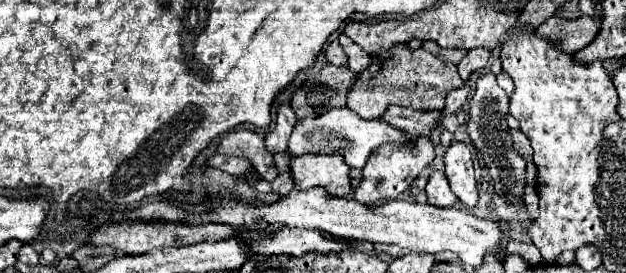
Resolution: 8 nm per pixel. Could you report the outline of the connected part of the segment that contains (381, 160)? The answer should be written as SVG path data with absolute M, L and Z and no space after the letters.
M418 137L412 147L406 147L406 145L398 147L394 143L386 143L386 145L378 147L376 153L364 165L364 177L362 177L360 187L354 191L352 197L358 203L364 203L364 205L374 205L374 203L380 203L380 201L386 201L386 199L396 199L400 193L410 189L410 185L414 183L418 173L432 159L434 159L434 145L430 143L430 139Z

